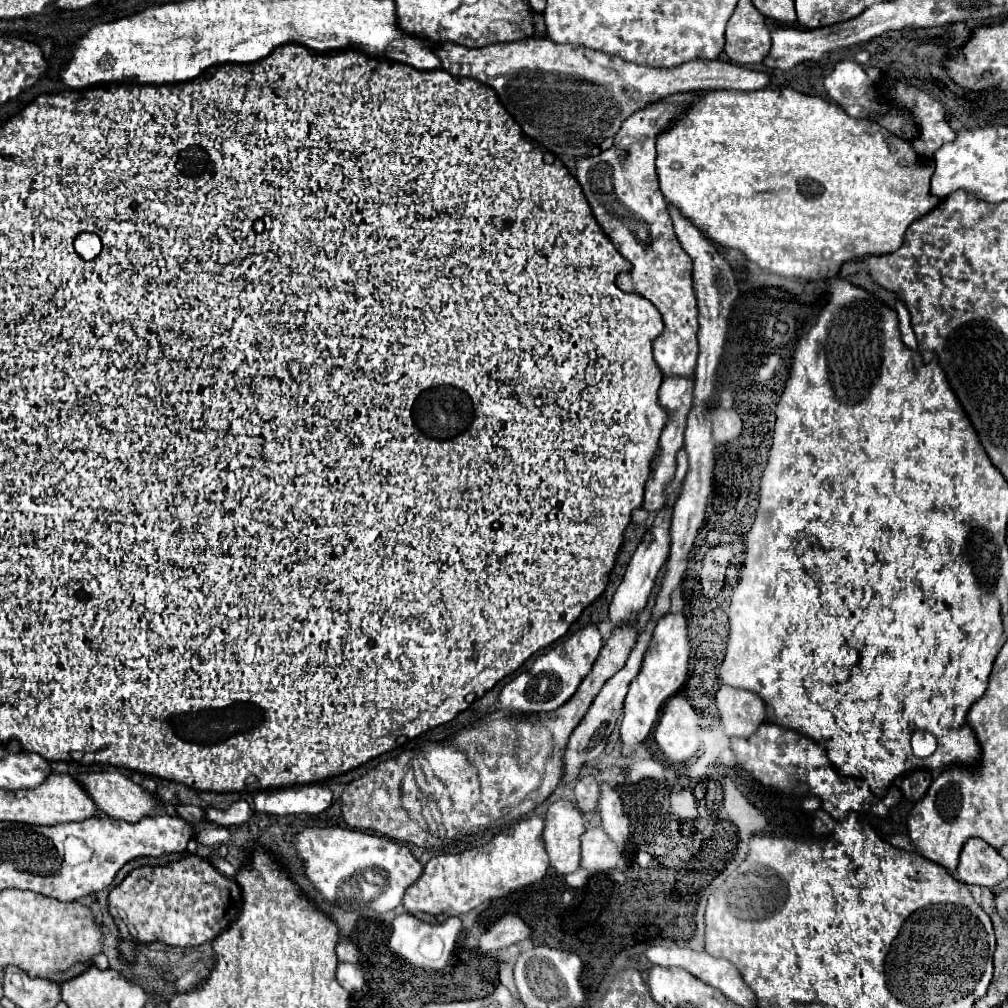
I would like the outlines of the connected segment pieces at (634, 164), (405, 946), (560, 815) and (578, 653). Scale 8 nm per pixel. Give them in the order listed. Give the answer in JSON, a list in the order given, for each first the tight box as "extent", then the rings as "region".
[{"extent":[576,92,698,378],"region":[[[696,92],[674,94],[672,98],[664,98],[664,102],[650,104],[634,112],[622,122],[620,132],[614,136],[616,144],[612,148],[600,152],[598,156],[582,158],[576,164],[576,180],[582,186],[582,192],[592,208],[596,222],[600,224],[604,234],[610,238],[610,242],[616,246],[616,250],[632,264],[632,272],[620,274],[616,284],[624,284],[624,290],[628,292],[636,290],[658,308],[664,320],[664,332],[654,342],[654,360],[660,366],[664,376],[682,376],[682,378],[694,376],[696,360],[698,360],[698,338],[696,338],[698,336],[698,304],[696,304],[694,280],[692,280],[694,266],[692,266],[692,258],[680,246],[680,240],[672,226],[672,218],[668,214],[668,204],[660,192],[660,184],[658,184],[658,176],[654,168],[654,160],[656,160],[654,142],[656,142],[656,136],[664,128],[668,128],[666,124],[670,124],[676,118],[676,112],[680,112],[680,108],[684,108],[684,104],[688,104],[694,94]]]},{"extent":[390,912,462,970],"region":[[[404,912],[404,914],[396,916],[396,920],[392,924],[390,948],[414,966],[428,968],[428,970],[442,970],[446,966],[446,962],[450,960],[450,954],[456,948],[460,932],[462,932],[462,920],[460,918],[448,918],[442,924],[428,924],[428,922],[414,918],[412,914]]]},{"extent":[544,800,586,874],"region":[[[568,800],[554,802],[544,814],[544,844],[550,856],[550,866],[558,874],[570,874],[580,866],[580,836],[586,832],[582,812]]]},{"extent":[498,624,602,712],"region":[[[588,624],[576,630],[572,636],[554,644],[546,654],[540,654],[528,672],[522,672],[512,682],[508,682],[502,688],[498,702],[506,708],[522,710],[522,712],[558,710],[574,696],[574,692],[578,690],[586,674],[592,670],[600,648],[602,648],[602,634],[596,624]]]}]

